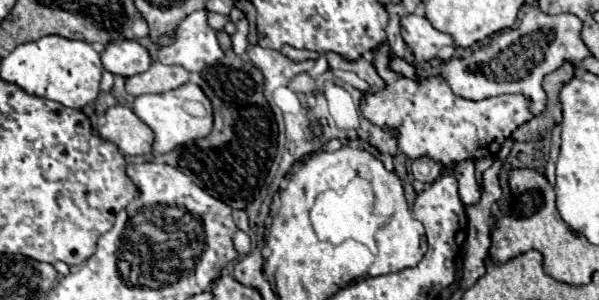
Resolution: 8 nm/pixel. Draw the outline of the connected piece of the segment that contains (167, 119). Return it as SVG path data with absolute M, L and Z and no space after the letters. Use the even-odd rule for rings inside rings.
M186 82L176 90L170 92L162 92L162 94L142 94L134 98L134 112L136 116L146 122L154 134L154 154L166 154L170 150L174 150L180 144L186 144L188 140L196 140L200 136L208 136L208 132L212 130L212 102L208 100L208 96L202 92L200 86ZM188 102L200 102L204 108L198 114L190 114L186 104Z

